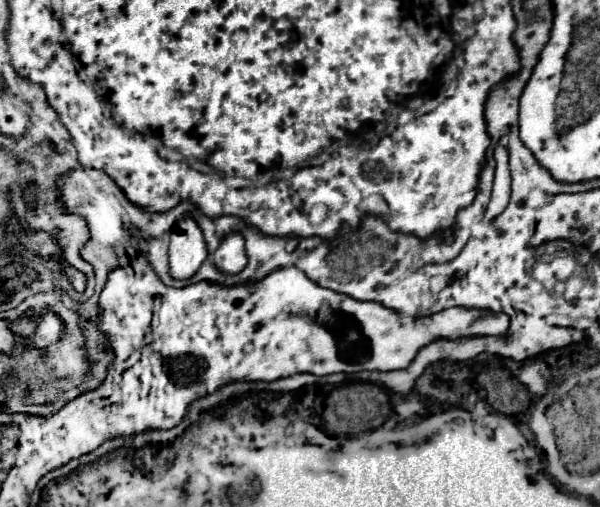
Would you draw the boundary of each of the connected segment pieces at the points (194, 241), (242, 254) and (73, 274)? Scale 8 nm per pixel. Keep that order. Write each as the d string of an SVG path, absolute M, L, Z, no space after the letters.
M184 217L178 229L182 235L170 235L170 275L174 279L190 279L208 257L208 251L200 227L190 217Z
M232 233L222 239L220 247L212 255L212 263L218 271L234 275L240 273L246 267L246 251L244 251L244 239L238 233Z
M66 267L66 269L64 269L64 275L70 279L72 287L74 287L78 293L84 293L84 289L86 289L86 277L84 277L82 271L78 271L78 269L74 269L74 267Z

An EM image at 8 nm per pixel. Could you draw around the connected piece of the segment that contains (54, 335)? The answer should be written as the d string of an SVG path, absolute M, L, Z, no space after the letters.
M28 309L24 313L24 317L32 317L34 319L34 343L38 349L46 349L48 345L58 343L64 335L66 335L66 327L64 321L50 309L44 309L42 315L34 315L32 309Z

